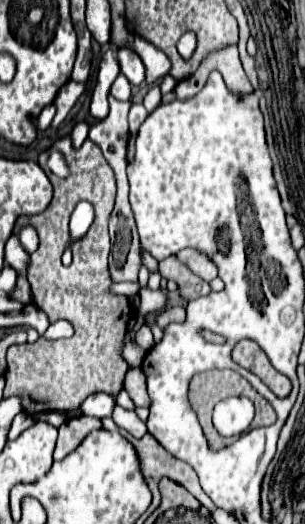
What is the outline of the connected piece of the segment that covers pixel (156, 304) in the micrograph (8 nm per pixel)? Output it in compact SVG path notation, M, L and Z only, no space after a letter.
M142 289L140 293L140 315L154 315L154 313L160 313L168 307L168 297L166 297L166 291L148 291L148 289Z

